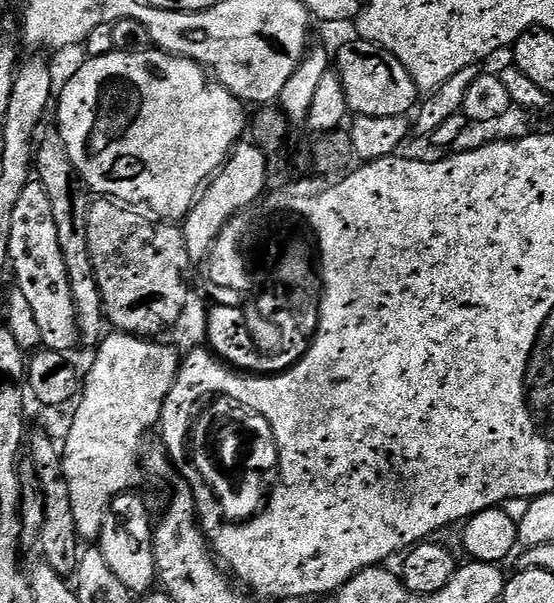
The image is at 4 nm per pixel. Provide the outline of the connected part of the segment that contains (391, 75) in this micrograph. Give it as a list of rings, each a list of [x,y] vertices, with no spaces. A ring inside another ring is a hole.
[[[353,40],[342,46],[336,54],[336,69],[344,84],[344,96],[355,115],[406,116],[419,105],[420,91],[412,80],[408,68],[375,42]]]

